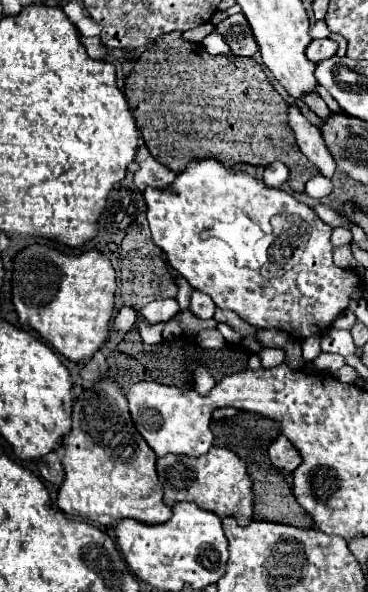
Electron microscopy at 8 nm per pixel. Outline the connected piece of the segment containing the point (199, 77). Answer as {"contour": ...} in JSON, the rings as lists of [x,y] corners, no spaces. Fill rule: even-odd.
{"contour":[[[180,31],[166,33],[160,35],[150,45],[150,49],[140,55],[138,63],[126,77],[124,95],[128,99],[128,105],[136,119],[136,127],[140,129],[150,155],[174,173],[182,173],[192,159],[216,159],[228,167],[234,167],[238,163],[266,167],[278,159],[290,169],[288,185],[296,193],[304,193],[304,185],[310,175],[318,175],[318,167],[310,163],[296,145],[294,133],[288,125],[288,105],[272,89],[268,77],[252,57],[212,57],[200,43],[190,43],[182,39]],[[228,93],[236,93],[236,101],[220,101],[220,97],[228,97]]]}

